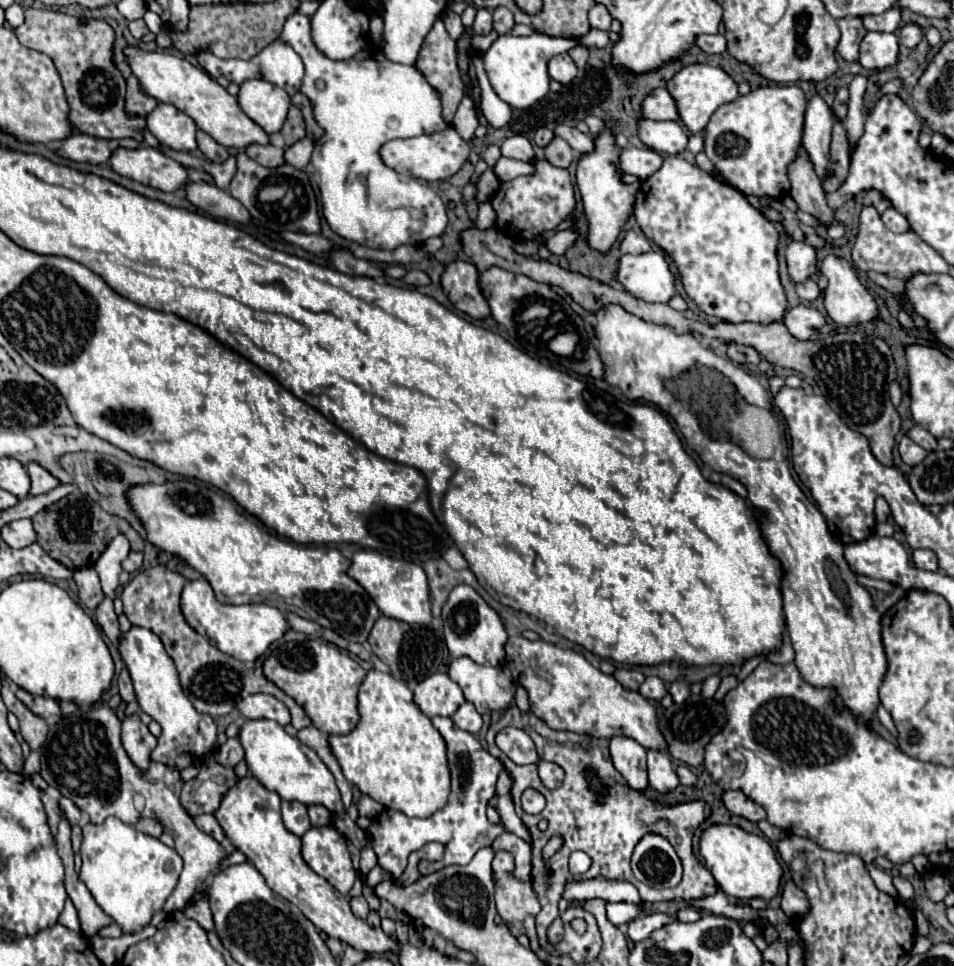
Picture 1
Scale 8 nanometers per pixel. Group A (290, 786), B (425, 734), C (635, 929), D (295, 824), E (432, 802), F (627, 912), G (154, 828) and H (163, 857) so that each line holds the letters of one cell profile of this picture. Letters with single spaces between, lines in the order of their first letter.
A
B E
C
D
F
G
H

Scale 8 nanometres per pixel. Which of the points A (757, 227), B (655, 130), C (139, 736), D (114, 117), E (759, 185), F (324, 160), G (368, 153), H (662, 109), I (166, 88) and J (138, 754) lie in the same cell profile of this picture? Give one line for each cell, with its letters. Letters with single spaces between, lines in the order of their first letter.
A
B
C J
D
E
F G
H
I

